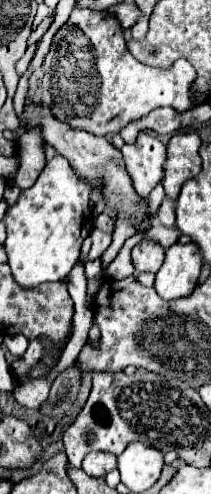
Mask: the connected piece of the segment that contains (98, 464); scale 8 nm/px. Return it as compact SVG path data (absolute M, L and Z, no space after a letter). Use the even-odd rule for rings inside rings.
M88 453L82 461L82 469L92 477L104 477L108 471L116 469L116 457L110 453Z

